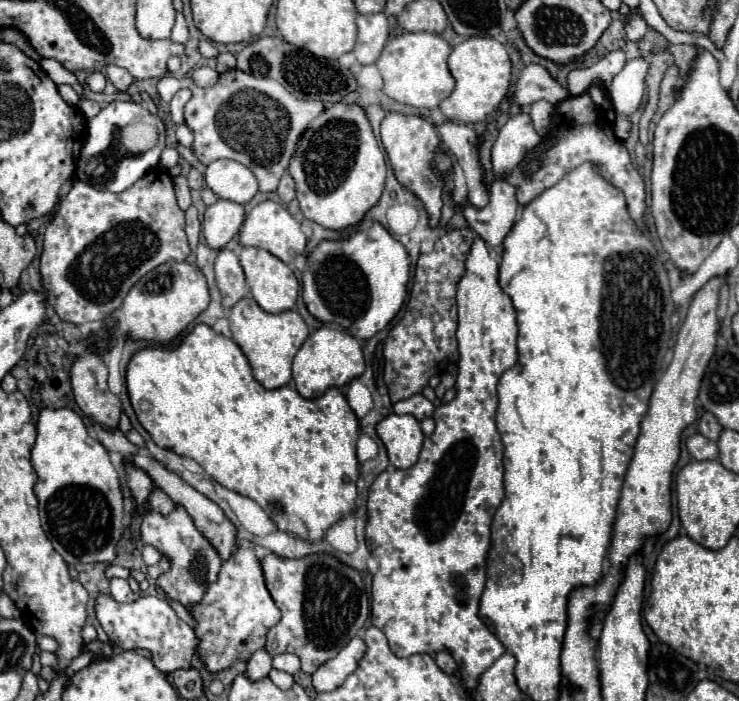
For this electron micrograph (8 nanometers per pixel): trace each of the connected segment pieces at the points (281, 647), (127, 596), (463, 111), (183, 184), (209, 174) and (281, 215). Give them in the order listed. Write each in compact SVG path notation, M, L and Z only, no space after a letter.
M268 554L262 558L266 586L282 610L282 620L268 630L266 652L270 656L292 652L300 656L302 670L314 674L318 666L334 658L364 626L368 598L358 570L342 564L332 554L310 554L298 560Z
M112 578L110 580L110 596L116 600L116 602L134 602L138 596L130 590L128 586L128 580L122 580L122 578Z
M472 36L454 46L448 58L448 68L456 80L454 92L440 104L440 110L448 120L464 124L480 122L496 112L510 90L512 62L508 50L490 36Z
M176 176L172 182L174 182L176 196L178 196L178 206L180 206L182 210L186 210L186 208L192 204L192 200L190 200L190 188L188 188L188 180L186 180L186 176Z
M216 160L206 166L206 184L216 196L246 204L258 192L258 182L252 172L236 160Z
M264 200L258 206L254 206L252 212L246 216L246 220L240 228L240 244L264 248L270 254L274 254L276 258L280 258L282 262L292 264L294 258L304 252L306 236L300 230L300 222L294 216L290 216L290 212L282 204L276 204L274 200Z

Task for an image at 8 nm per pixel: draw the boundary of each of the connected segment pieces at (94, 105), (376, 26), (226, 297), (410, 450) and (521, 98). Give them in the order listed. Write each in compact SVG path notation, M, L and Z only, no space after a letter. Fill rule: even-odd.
M82 100L80 102L80 106L78 106L78 110L86 116L86 120L90 120L90 118L94 118L98 112L100 112L100 104L98 102L94 102L94 100Z
M384 12L368 16L358 14L356 24L358 24L358 40L354 46L354 54L360 60L360 64L374 64L390 34L388 18Z
M234 250L218 252L214 272L216 272L216 284L222 292L222 306L226 310L250 294L246 278L244 278L244 270L242 270L240 260Z
M390 414L376 424L376 434L384 442L388 460L394 468L410 468L422 450L424 434L414 416Z
M530 64L530 66L524 66L524 70L520 72L518 82L512 86L510 102L516 102L520 106L534 104L538 100L548 100L552 104L560 104L568 96L570 96L568 90L562 88L548 74L546 68L542 68L538 64Z

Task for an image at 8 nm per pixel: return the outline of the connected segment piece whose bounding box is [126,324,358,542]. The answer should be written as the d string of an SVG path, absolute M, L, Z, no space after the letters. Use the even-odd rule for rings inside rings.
M196 324L176 348L150 346L138 350L126 366L126 388L138 422L156 446L196 460L218 484L258 502L278 530L290 530L298 538L314 542L340 516L354 510L358 418L338 388L328 388L328 392L312 400L304 400L290 386L266 390L254 380L238 344L216 334L206 324Z

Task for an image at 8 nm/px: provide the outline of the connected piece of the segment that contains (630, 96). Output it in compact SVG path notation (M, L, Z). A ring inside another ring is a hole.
M638 58L636 64L626 64L622 72L614 76L608 92L618 112L632 114L634 110L638 110L646 91L646 74L648 62L644 58Z

